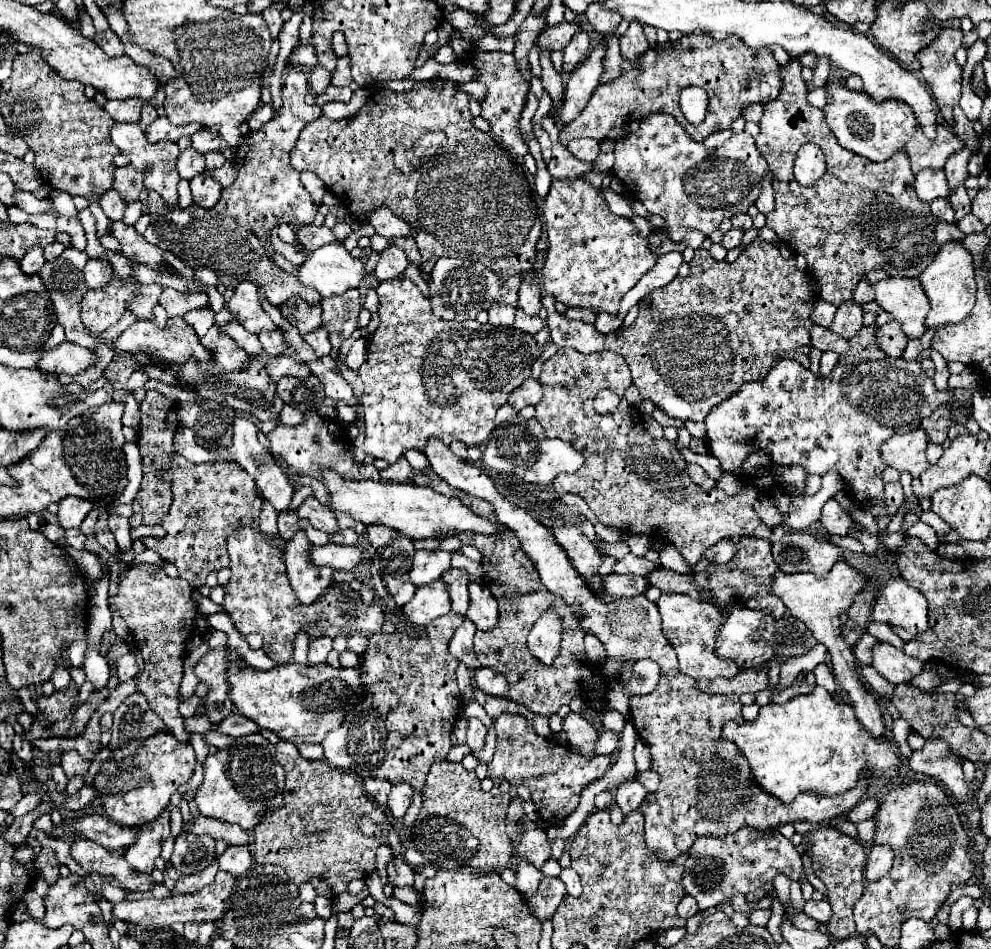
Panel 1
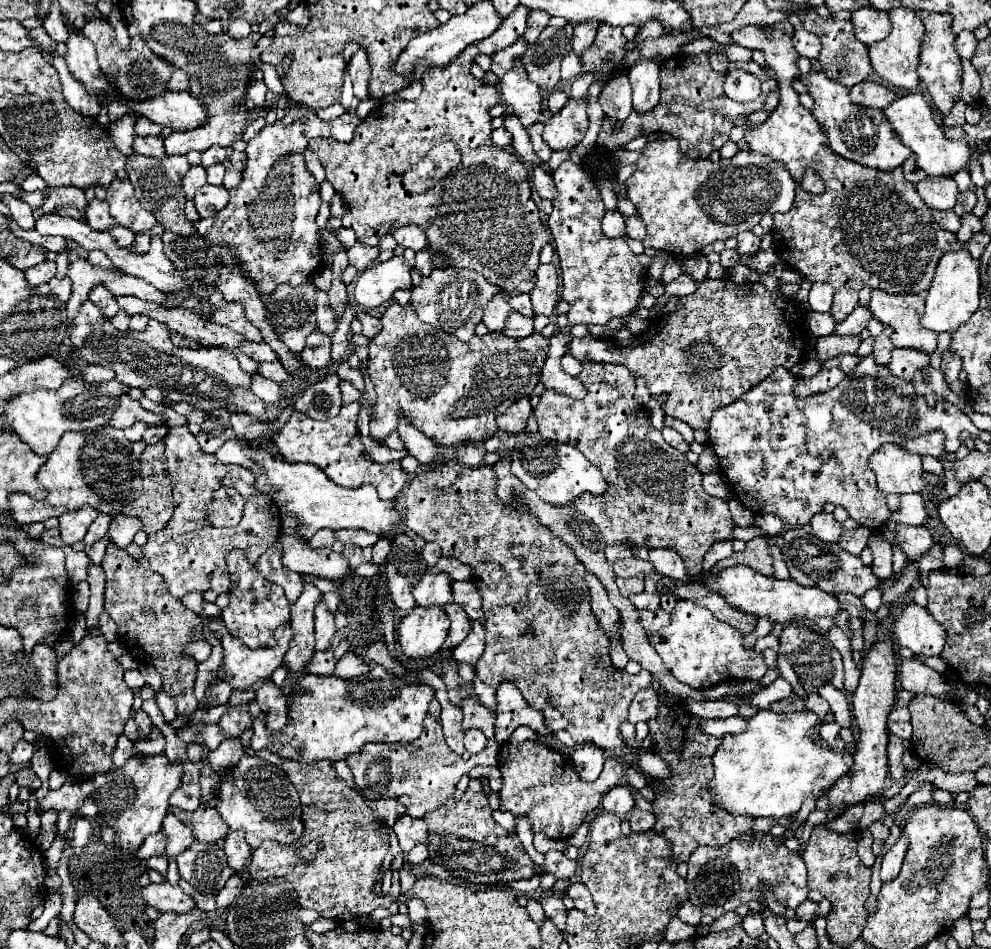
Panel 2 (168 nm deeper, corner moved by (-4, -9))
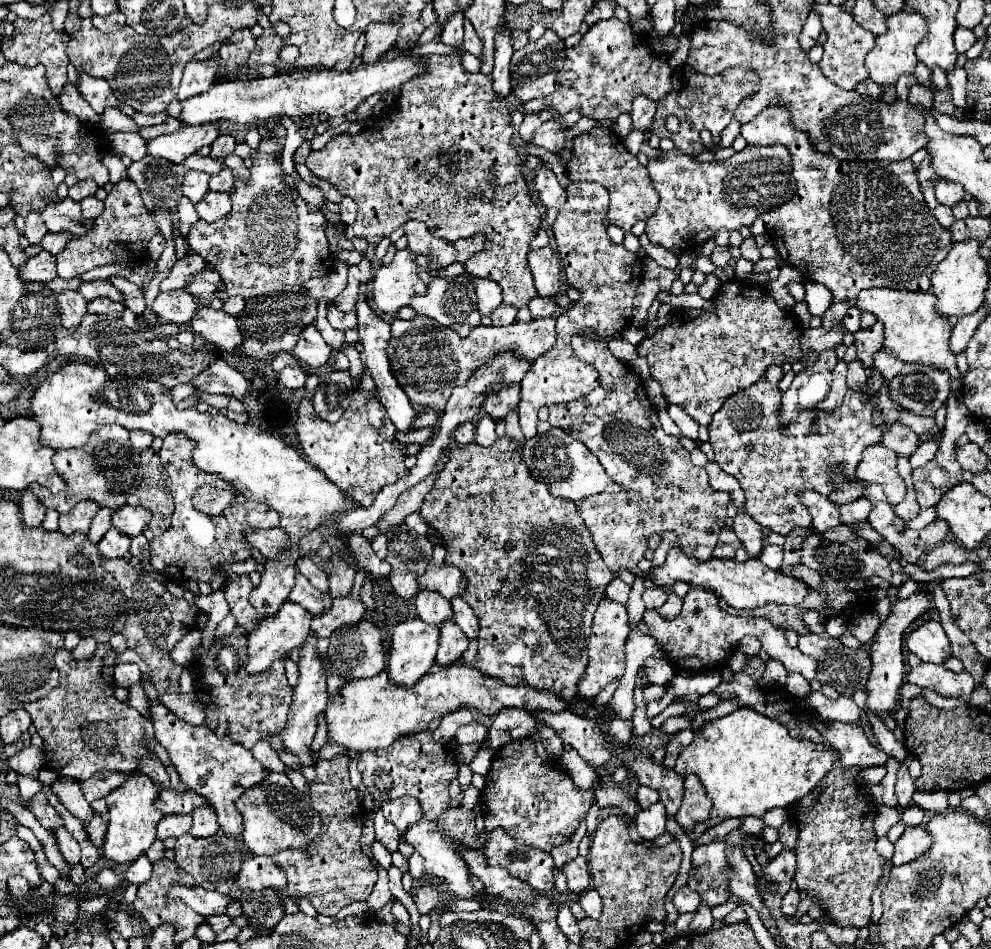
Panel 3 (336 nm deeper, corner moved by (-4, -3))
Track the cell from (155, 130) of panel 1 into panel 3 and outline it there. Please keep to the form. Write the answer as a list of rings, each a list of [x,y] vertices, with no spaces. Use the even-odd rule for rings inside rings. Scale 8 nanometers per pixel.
[[[136,132],[110,134],[108,144],[114,148],[116,156],[128,156],[132,160],[140,160],[146,156],[146,140]]]

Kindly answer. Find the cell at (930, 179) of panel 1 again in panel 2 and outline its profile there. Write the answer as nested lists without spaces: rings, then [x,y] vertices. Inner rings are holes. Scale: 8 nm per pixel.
[[[924,178],[916,184],[918,194],[922,196],[922,200],[928,204],[928,208],[932,210],[948,210],[954,208],[956,204],[956,196],[958,196],[958,188],[956,182],[952,178]]]

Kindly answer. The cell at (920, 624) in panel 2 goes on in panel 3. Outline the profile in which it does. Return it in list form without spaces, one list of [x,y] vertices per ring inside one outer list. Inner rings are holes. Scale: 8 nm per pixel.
[[[930,620],[916,628],[908,640],[906,646],[912,654],[916,654],[922,662],[932,662],[932,664],[944,664],[952,654],[950,654],[950,640],[942,628],[940,622]]]

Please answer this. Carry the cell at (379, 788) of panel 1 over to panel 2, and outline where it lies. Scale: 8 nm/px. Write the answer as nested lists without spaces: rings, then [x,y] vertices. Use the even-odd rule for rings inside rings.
[[[380,798],[380,800],[376,800],[376,814],[388,826],[394,826],[394,820],[400,814],[404,814],[404,812],[406,812],[406,808],[394,798]]]

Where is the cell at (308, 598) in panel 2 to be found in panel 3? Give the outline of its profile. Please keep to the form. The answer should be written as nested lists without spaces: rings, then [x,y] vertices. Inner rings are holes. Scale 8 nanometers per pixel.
[[[310,634],[308,640],[304,642],[302,646],[302,654],[300,654],[300,680],[298,680],[298,686],[294,688],[294,700],[292,700],[292,706],[290,706],[290,712],[288,712],[288,722],[286,722],[286,728],[278,734],[280,740],[282,740],[282,750],[294,754],[298,758],[298,764],[294,766],[296,772],[300,772],[304,766],[312,766],[314,764],[314,758],[312,758],[312,750],[310,750],[310,744],[312,744],[312,738],[314,738],[314,732],[316,732],[316,716],[326,710],[328,706],[328,692],[326,692],[326,682],[324,682],[324,668],[322,668],[322,660],[318,658],[316,654],[316,636]]]

